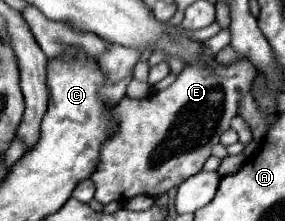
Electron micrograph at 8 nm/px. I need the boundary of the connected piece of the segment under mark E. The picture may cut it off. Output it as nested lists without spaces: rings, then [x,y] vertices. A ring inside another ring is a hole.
[[[248,59],[220,65],[214,71],[200,65],[184,67],[168,89],[144,99],[124,97],[114,107],[110,137],[102,143],[98,165],[90,177],[96,185],[94,199],[106,205],[120,197],[156,197],[202,171],[212,147],[220,143],[220,135],[238,115],[240,99],[250,93],[254,75],[256,69]]]

